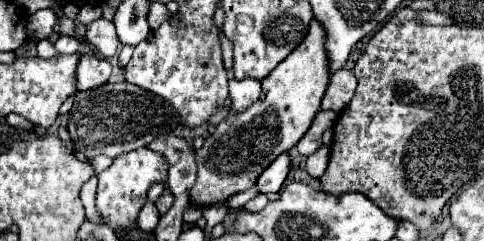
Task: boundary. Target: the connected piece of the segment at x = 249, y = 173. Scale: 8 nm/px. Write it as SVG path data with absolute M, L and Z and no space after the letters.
M313 20L305 40L263 80L263 96L249 110L229 114L215 132L207 136L203 148L197 150L197 182L191 188L193 204L207 206L249 190L279 154L289 152L303 138L319 112L331 78L325 44L327 32L323 32L319 20Z

